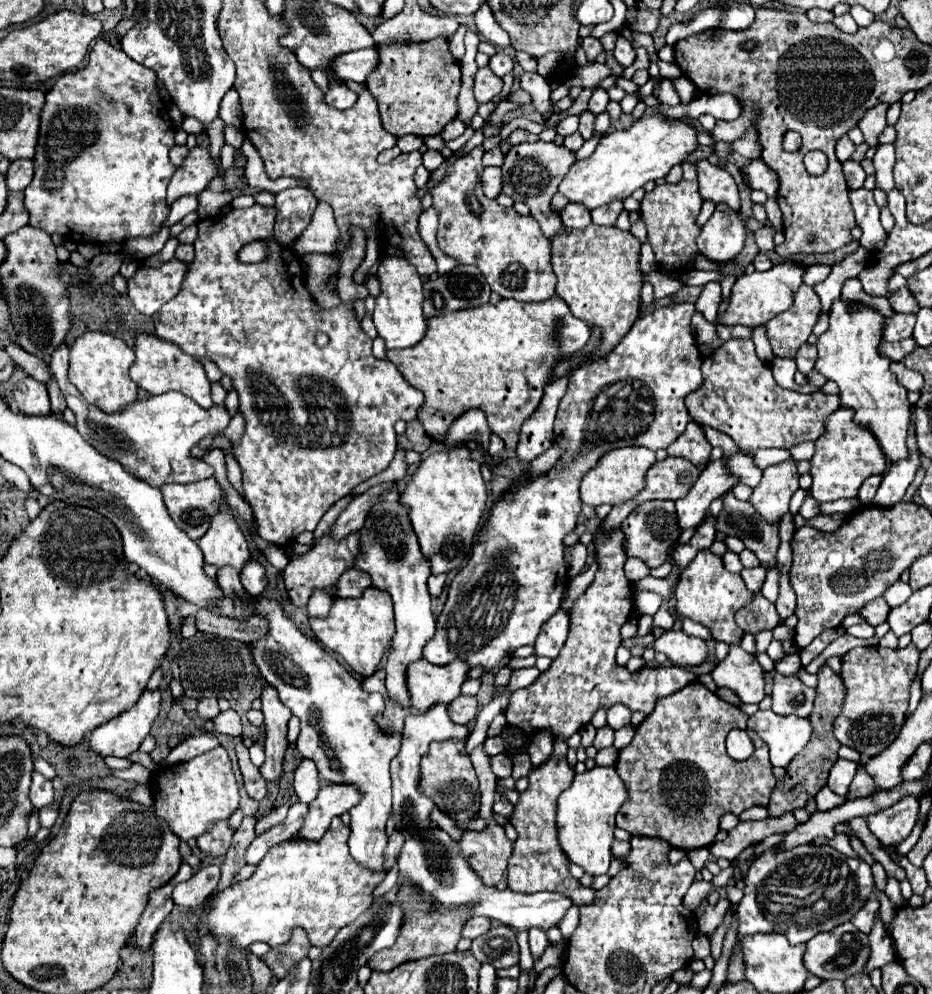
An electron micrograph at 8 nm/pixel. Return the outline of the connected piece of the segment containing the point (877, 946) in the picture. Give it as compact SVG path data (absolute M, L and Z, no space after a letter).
M877 912L877 918L875 918L875 926L873 926L871 934L869 934L869 944L873 946L873 952L871 952L869 964L865 968L867 974L873 968L883 968L885 964L891 964L891 962L897 960L897 954L895 954L895 948L893 948L893 940L887 936L879 912Z

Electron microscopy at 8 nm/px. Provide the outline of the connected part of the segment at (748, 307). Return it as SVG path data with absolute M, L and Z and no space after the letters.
M781 262L765 272L753 272L743 274L735 280L735 286L731 290L731 302L723 316L719 316L721 324L743 324L743 326L759 326L781 314L793 304L793 294L797 292L799 284L803 282L805 266L797 262Z

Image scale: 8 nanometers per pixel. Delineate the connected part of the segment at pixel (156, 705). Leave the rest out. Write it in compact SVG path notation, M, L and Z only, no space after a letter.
M145 690L133 708L117 714L109 722L105 722L93 730L91 740L89 740L91 748L101 756L119 756L119 758L129 756L131 752L135 752L139 748L139 744L151 732L151 726L157 720L159 710L161 710L161 690Z

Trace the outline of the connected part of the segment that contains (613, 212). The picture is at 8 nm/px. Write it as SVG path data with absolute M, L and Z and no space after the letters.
M615 200L615 202L607 204L605 208L591 210L591 220L593 220L593 224L599 224L599 226L613 226L617 222L617 216L621 214L621 210L623 210L623 202Z

